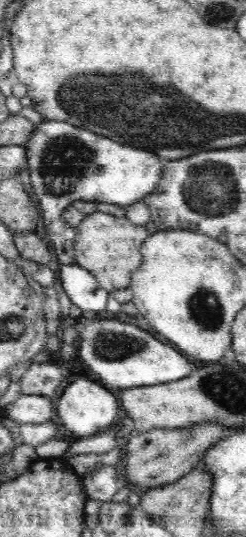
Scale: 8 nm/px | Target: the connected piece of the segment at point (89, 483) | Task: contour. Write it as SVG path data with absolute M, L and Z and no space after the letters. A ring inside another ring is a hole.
M98 464L92 475L84 475L82 482L84 482L88 498L101 502L111 501L114 495L123 487L114 466L103 464Z

